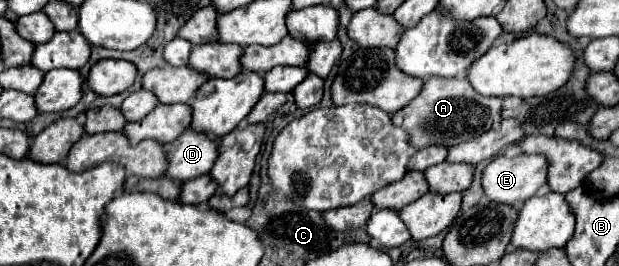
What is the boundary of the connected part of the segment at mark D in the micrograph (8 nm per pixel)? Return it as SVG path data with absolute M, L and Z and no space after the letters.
M186 129L168 149L168 171L166 175L178 183L208 173L218 157L218 139L206 137L206 133L194 133Z

